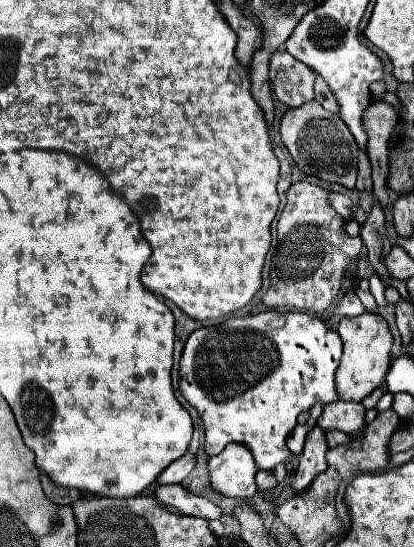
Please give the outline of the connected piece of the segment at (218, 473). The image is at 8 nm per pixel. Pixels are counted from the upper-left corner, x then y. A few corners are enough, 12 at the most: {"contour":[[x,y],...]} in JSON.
{"contour":[[231,442],[209,458],[211,486],[247,500],[257,492],[257,464]]}

